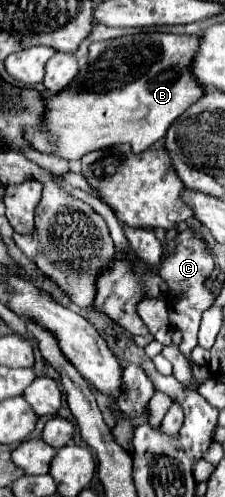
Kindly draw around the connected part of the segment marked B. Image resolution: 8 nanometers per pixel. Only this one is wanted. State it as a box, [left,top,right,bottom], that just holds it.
[24,33,202,161]

